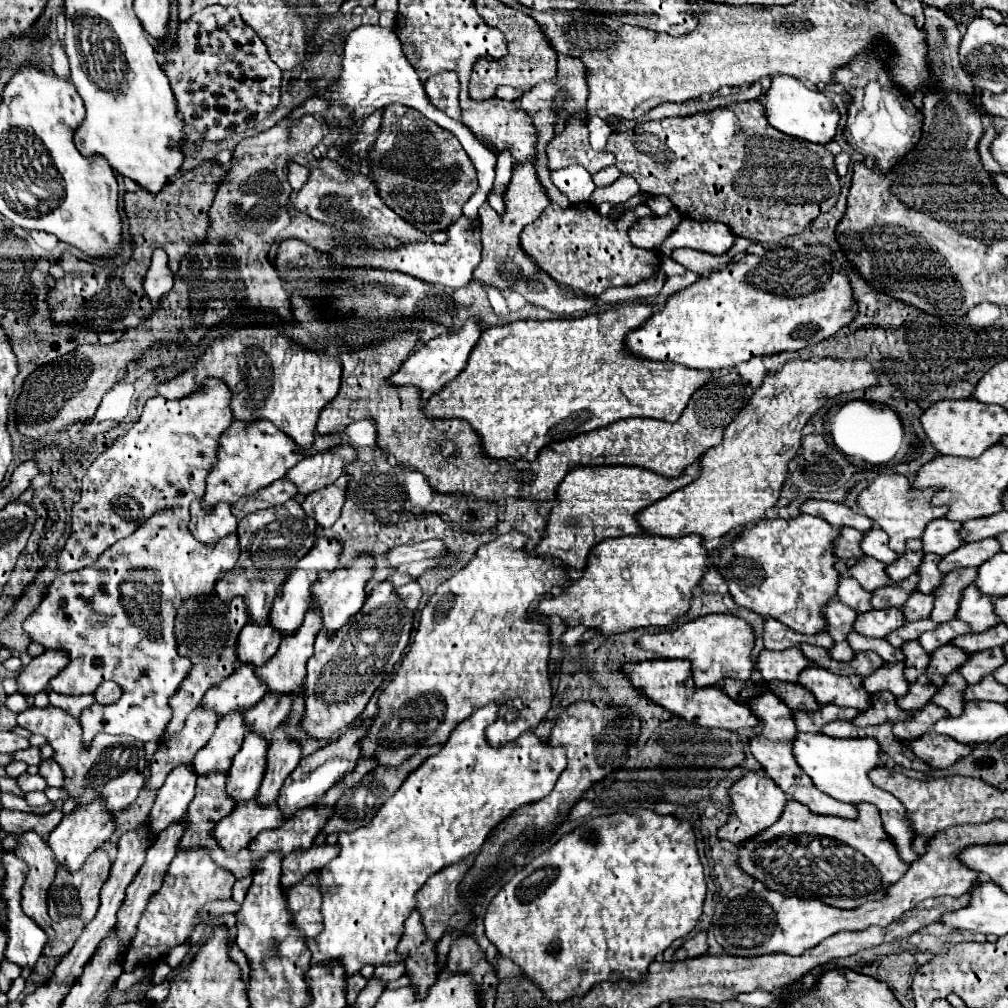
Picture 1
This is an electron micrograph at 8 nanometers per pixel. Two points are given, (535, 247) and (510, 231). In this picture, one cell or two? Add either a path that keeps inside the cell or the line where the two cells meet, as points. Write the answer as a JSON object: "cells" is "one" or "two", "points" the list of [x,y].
{"cells":"two","points":[[551,202],[540,217],[523,230],[521,246],[527,253],[527,256],[559,284]]}

